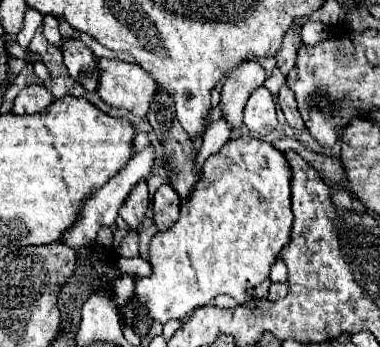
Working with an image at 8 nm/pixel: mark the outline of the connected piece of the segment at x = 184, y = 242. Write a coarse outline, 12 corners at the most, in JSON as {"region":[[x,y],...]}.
{"region":[[272,143],[206,159],[150,241],[122,321],[182,321],[268,277],[290,241]]}

